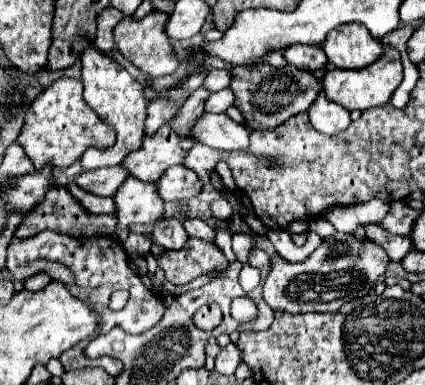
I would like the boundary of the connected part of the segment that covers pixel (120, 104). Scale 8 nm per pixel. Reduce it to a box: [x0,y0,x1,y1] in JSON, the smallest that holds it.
[81,47,147,171]

